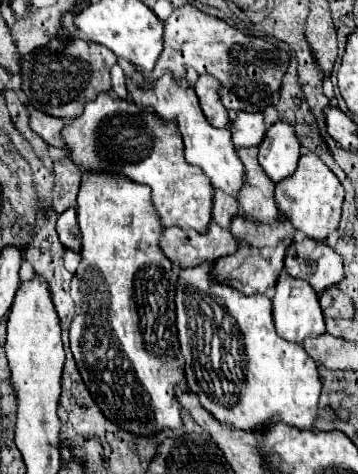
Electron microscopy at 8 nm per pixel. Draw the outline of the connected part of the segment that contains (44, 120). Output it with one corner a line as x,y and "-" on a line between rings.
35,110
31,114
31,128
49,144
49,146
55,146
55,148
63,148
65,140
61,136
61,130
63,130
63,120
61,118
55,118
55,116
47,116
39,110

